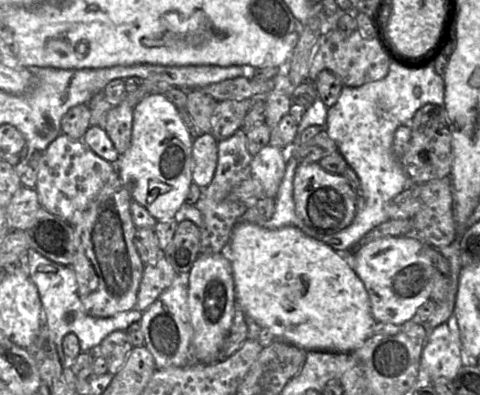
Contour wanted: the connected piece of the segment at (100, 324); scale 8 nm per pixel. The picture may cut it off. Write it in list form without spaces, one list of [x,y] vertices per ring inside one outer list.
[[[29,248],[28,249],[28,275],[33,283],[36,285],[39,297],[41,300],[42,311],[43,311],[43,323],[47,326],[52,339],[55,341],[58,356],[60,362],[62,363],[65,360],[65,354],[62,350],[62,341],[66,334],[74,333],[78,340],[81,351],[88,351],[95,346],[98,346],[102,340],[113,331],[126,331],[126,329],[134,322],[139,322],[142,316],[142,312],[132,309],[128,311],[119,312],[110,317],[98,318],[93,317],[86,312],[84,306],[78,296],[78,286],[76,281],[75,272],[72,266],[66,266],[53,262],[37,252],[36,250]]]

